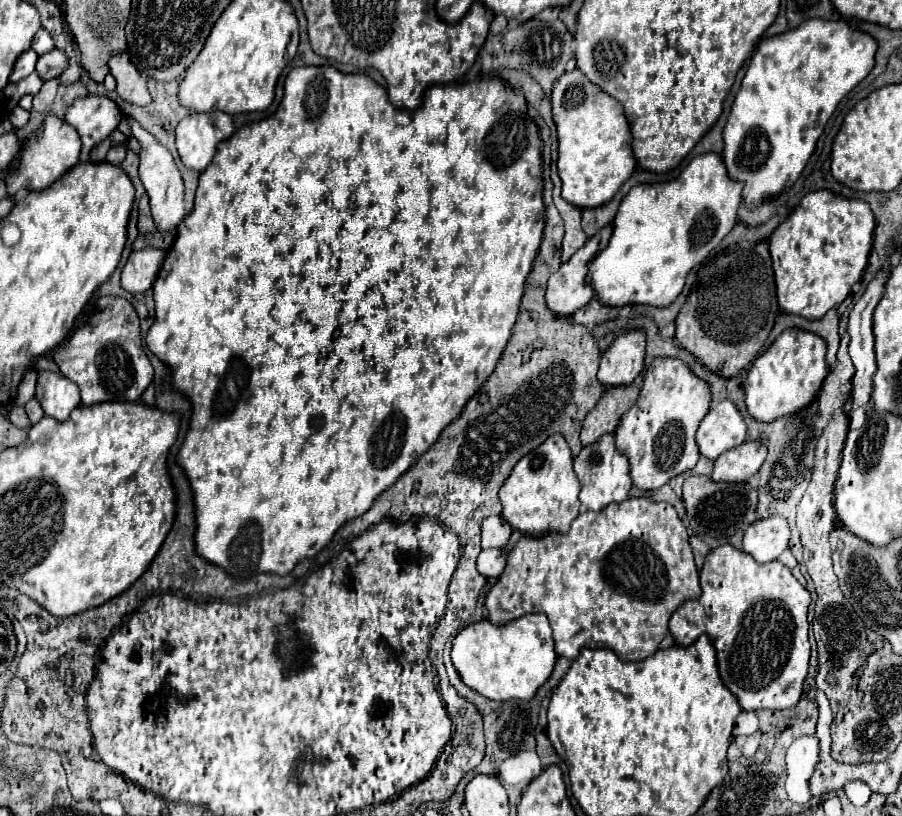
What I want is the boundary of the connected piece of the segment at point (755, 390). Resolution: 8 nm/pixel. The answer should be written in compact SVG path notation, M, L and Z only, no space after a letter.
M788 329L760 355L744 381L748 413L758 421L774 421L810 405L828 375L826 341L810 331Z

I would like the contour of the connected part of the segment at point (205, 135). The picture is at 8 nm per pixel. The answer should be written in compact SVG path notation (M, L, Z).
M190 113L176 127L176 149L188 169L202 171L216 153L216 145L234 131L228 113Z

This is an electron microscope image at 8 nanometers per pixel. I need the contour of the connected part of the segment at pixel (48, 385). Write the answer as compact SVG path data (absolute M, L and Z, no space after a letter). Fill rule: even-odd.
M40 371L36 385L36 399L40 401L44 413L58 421L68 419L74 407L80 405L80 389L68 377L52 371Z

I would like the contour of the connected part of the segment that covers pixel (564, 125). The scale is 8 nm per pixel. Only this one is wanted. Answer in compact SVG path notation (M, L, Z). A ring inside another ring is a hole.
M580 69L564 73L552 89L552 113L558 127L558 173L562 179L562 197L580 207L598 207L608 203L624 181L634 173L630 123L620 103L598 89Z

